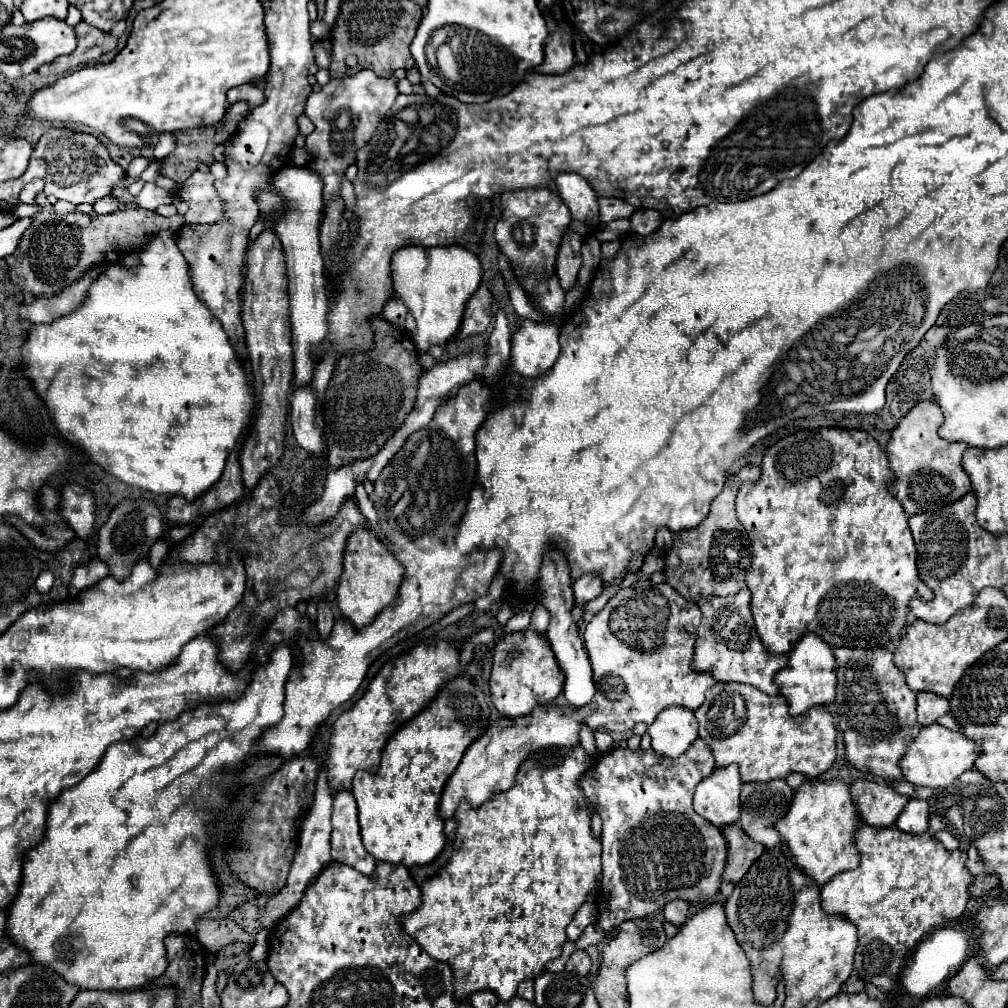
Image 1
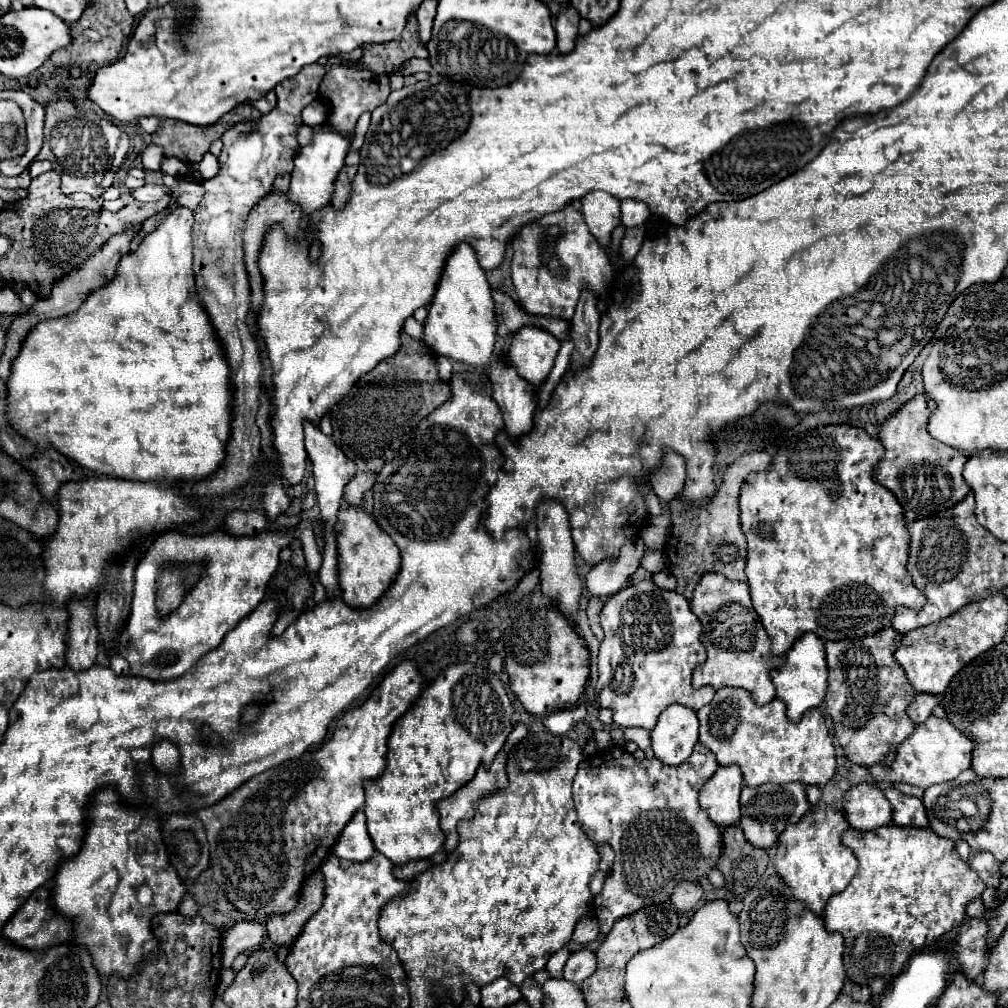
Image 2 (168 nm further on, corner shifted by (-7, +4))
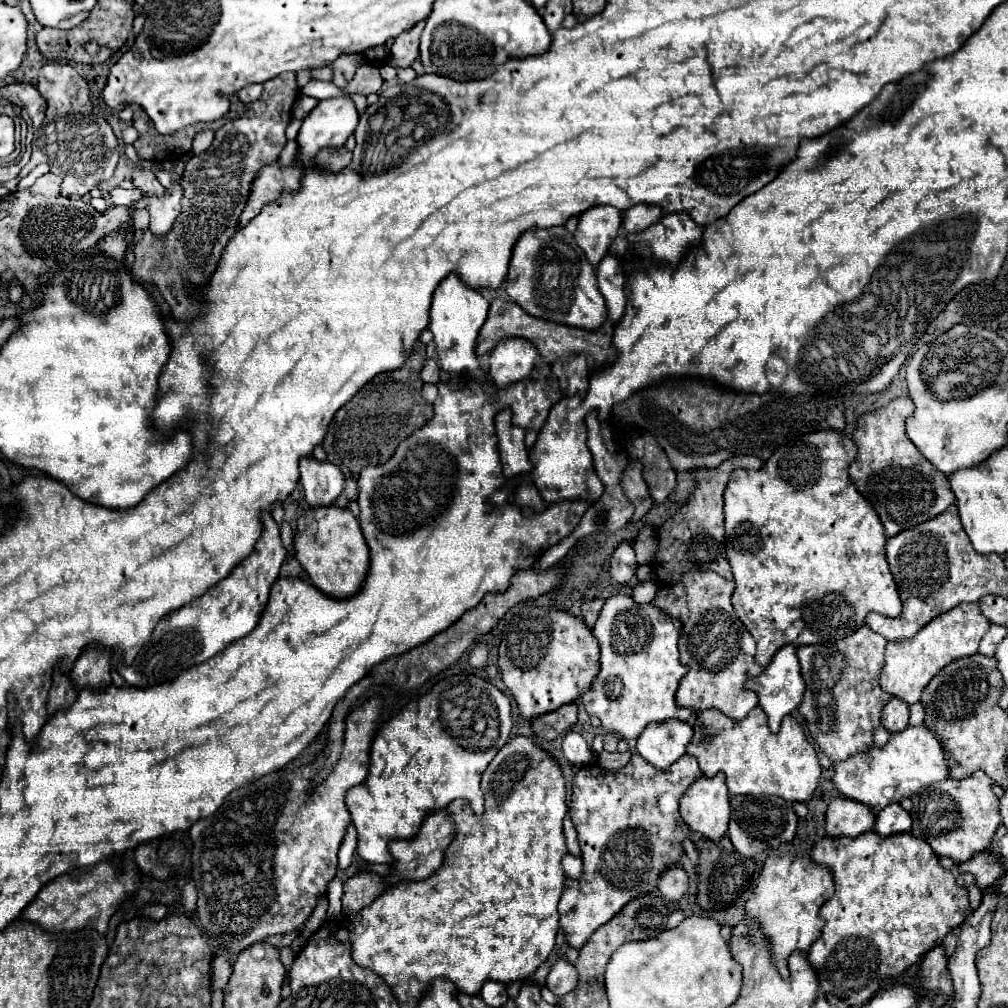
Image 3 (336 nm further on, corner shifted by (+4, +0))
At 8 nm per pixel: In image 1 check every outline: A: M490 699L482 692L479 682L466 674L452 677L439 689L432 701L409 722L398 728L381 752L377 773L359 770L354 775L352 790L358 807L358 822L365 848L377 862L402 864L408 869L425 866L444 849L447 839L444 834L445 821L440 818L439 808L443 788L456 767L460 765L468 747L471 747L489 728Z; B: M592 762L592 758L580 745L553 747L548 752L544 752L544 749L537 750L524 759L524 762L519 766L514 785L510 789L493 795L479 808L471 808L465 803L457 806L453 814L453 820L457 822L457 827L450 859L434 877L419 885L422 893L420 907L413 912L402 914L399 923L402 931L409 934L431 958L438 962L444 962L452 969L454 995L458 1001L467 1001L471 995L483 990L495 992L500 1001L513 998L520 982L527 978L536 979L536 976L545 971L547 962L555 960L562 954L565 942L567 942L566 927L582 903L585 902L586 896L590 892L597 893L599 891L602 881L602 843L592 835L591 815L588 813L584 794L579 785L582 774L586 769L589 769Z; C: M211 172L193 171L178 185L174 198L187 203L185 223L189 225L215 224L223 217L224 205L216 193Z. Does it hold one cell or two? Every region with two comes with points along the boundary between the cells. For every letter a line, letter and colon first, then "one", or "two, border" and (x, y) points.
A: one
B: one
C: one

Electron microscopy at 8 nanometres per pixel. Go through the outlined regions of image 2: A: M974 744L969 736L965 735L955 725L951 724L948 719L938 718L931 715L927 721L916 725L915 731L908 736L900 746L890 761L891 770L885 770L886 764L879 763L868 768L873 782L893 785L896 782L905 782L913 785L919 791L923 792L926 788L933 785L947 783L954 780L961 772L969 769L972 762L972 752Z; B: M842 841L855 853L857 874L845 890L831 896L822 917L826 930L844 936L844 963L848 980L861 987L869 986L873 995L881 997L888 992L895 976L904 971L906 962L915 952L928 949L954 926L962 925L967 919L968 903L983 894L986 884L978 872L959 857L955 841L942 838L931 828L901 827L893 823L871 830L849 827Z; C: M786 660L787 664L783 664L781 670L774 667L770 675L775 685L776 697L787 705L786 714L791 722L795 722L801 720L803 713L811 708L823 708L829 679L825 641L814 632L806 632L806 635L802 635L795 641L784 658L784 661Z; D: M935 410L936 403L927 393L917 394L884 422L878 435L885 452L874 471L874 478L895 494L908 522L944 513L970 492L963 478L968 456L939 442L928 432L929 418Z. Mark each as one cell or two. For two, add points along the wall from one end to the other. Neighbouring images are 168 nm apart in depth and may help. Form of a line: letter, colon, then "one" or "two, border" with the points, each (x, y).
A: one
B: one
C: one
D: one

